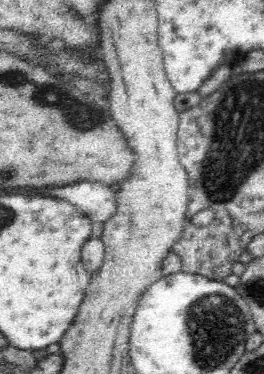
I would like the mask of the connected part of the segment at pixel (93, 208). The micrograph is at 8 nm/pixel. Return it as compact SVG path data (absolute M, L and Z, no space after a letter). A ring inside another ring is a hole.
M78 182L62 188L47 188L30 192L28 188L20 188L18 194L66 200L74 204L90 221L106 223L117 212L117 194L98 182Z

